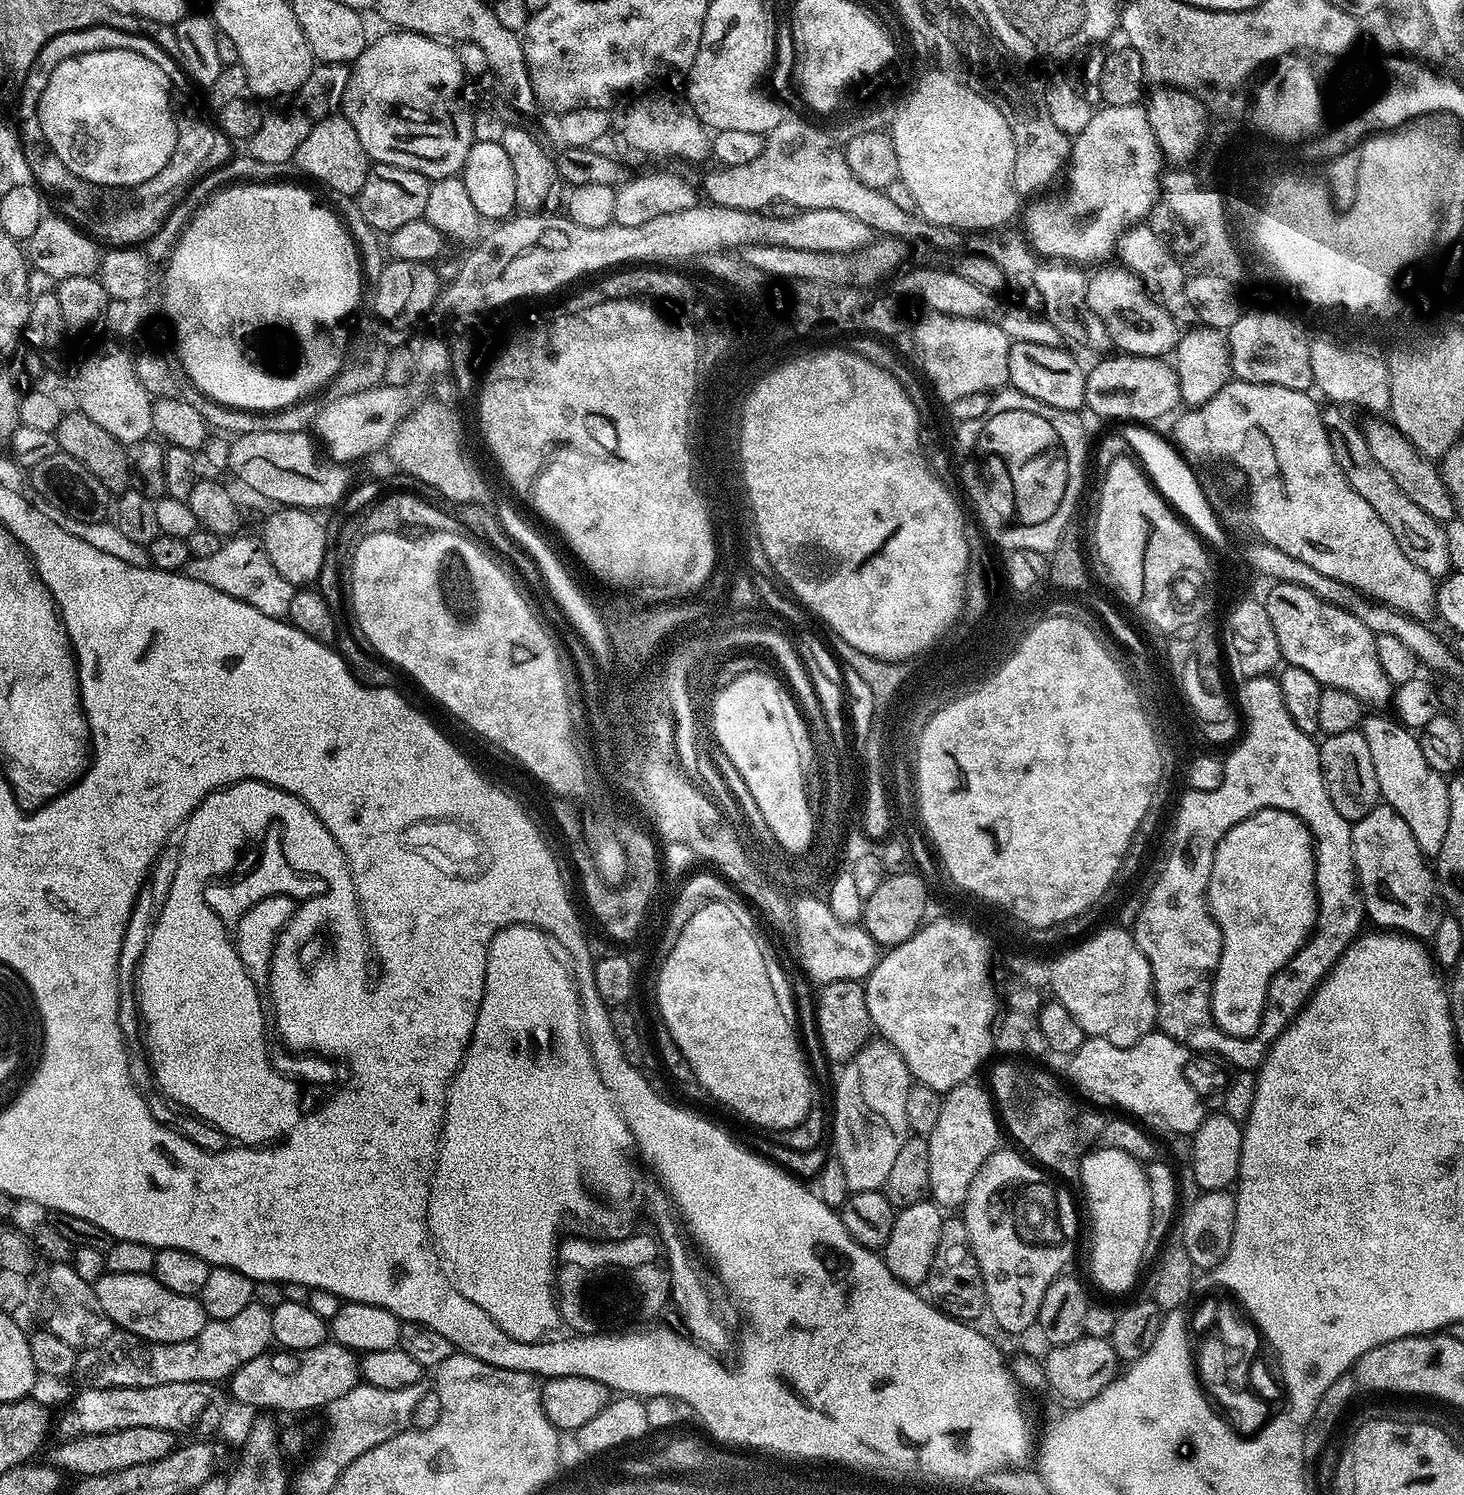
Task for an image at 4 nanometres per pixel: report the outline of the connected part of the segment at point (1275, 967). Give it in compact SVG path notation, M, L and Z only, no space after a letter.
M1264 808L1235 824L1221 838L1212 859L1208 908L1220 932L1219 966L1212 982L1212 1018L1228 1036L1248 1039L1260 1031L1272 978L1304 947L1319 916L1315 845L1308 827L1292 812L1277 808Z

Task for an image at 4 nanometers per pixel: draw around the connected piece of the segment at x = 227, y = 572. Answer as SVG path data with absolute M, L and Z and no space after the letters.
M237 534L225 539L220 549L210 557L193 559L186 572L198 582L206 582L206 586L214 586L222 594L230 594L230 598L238 598L251 606L254 612L266 614L269 618L287 617L290 601L298 591L297 585L286 582L278 570L274 570L274 562L266 554L263 543L252 536Z

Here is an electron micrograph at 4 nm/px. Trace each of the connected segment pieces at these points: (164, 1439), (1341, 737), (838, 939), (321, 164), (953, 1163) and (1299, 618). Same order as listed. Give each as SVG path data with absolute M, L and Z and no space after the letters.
M130 1426L126 1430L115 1428L112 1432L99 1432L89 1436L81 1434L65 1441L65 1444L60 1444L53 1450L51 1463L61 1473L73 1472L73 1477L79 1478L94 1474L110 1474L114 1470L126 1470L126 1466L142 1466L142 1462L154 1462L158 1458L166 1458L166 1454L170 1454L172 1449L177 1447L178 1436L175 1432L158 1430L154 1426Z
M1353 730L1333 736L1325 735L1318 744L1320 769L1324 775L1326 794L1334 802L1334 810L1350 821L1361 820L1370 810L1381 803L1378 774L1374 774L1374 758L1370 758L1370 746L1366 746L1363 731Z
M815 897L800 903L797 919L800 948L803 948L803 960L807 965L807 979L817 980L817 985L820 986L843 980L863 981L874 970L878 959L878 945L859 923L843 924L841 920L834 918L834 910L830 910L829 905L818 902Z
M333 114L313 123L306 134L306 142L298 146L294 163L301 173L309 172L330 191L352 197L362 190L370 167L366 150L362 150L362 142L358 142L358 134L354 134L354 126L350 126L350 122L342 114Z
M965 1082L943 1093L938 1122L934 1123L934 1128L926 1135L930 1150L930 1186L932 1187L930 1196L944 1210L956 1210L963 1205L974 1174L982 1166L982 1162L990 1158L990 1154L1001 1147L1002 1124L998 1119L993 1097L985 1085L983 1088L982 1085L976 1083Z
M1278 582L1272 588L1268 598L1264 600L1264 605L1274 626L1275 637L1278 638L1281 659L1291 667L1304 669L1314 675L1315 680L1323 687L1342 689L1354 695L1362 704L1376 707L1373 708L1376 710L1382 710L1386 705L1389 707L1394 698L1394 685L1378 661L1375 633L1348 611L1322 602L1304 587Z

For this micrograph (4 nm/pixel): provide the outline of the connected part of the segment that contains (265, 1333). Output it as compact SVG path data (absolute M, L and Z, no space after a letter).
M258 1303L246 1306L239 1314L229 1320L209 1320L208 1324L198 1334L198 1338L190 1338L186 1342L159 1344L143 1340L132 1332L113 1330L102 1342L93 1348L85 1348L76 1356L75 1379L81 1380L84 1388L145 1388L146 1386L166 1386L170 1382L206 1382L216 1384L227 1381L246 1362L264 1355L273 1347L272 1314L270 1309Z

